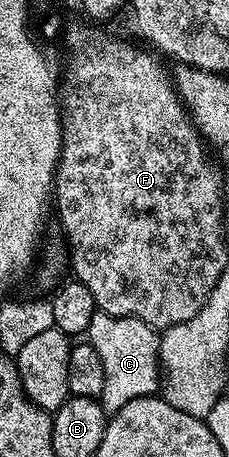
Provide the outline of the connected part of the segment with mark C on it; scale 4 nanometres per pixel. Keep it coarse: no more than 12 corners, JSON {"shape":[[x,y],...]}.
{"shape":[[92,316],[87,340],[114,414],[160,387],[160,333],[141,319]]}

